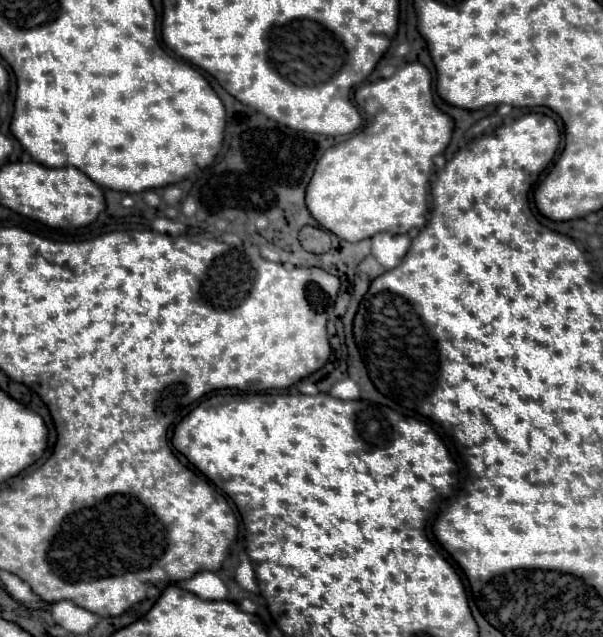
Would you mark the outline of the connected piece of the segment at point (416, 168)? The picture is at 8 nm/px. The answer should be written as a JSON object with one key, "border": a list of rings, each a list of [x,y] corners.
{"border":[[[409,63],[405,67],[401,67],[393,77],[389,79],[377,79],[377,81],[371,81],[371,83],[363,83],[355,89],[355,101],[357,105],[363,109],[365,113],[365,125],[361,131],[357,131],[351,139],[347,141],[341,141],[333,147],[329,147],[317,161],[317,167],[315,167],[315,173],[307,185],[307,191],[305,191],[305,205],[309,209],[309,213],[313,215],[313,219],[327,231],[335,233],[339,239],[343,241],[361,241],[361,239],[369,239],[377,233],[407,233],[411,231],[413,227],[423,227],[425,225],[425,213],[427,213],[427,181],[433,173],[433,157],[443,153],[445,147],[449,145],[451,141],[451,131],[453,131],[453,119],[445,113],[441,113],[435,103],[433,103],[433,97],[431,97],[431,73],[427,71],[427,67],[423,67],[421,63]]]}

